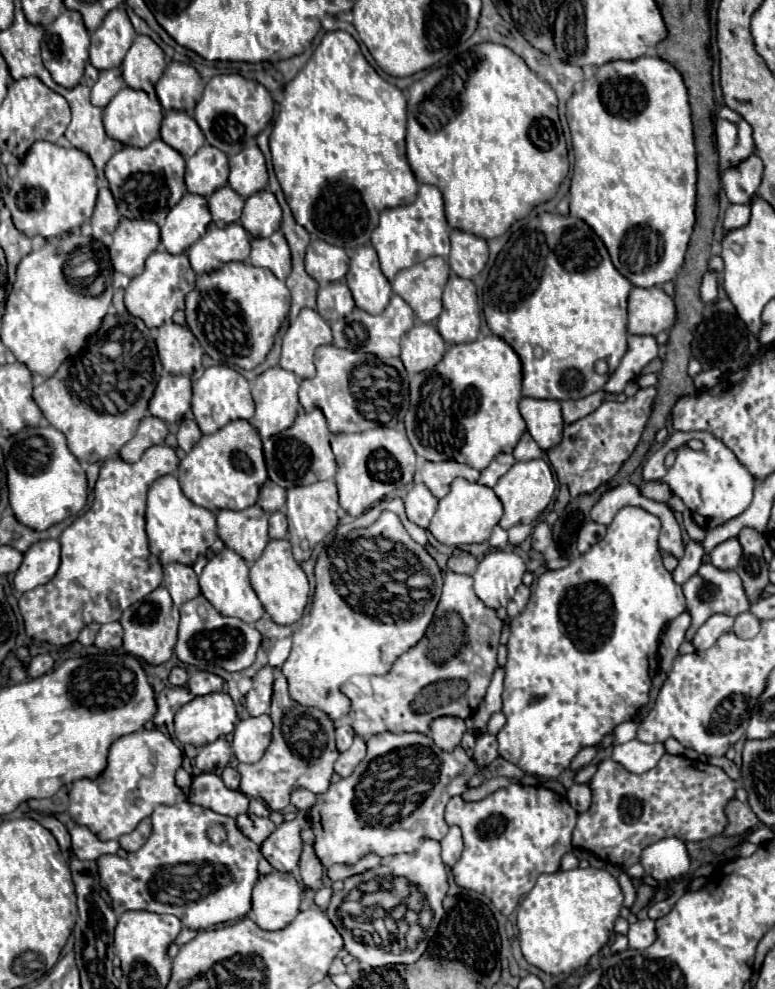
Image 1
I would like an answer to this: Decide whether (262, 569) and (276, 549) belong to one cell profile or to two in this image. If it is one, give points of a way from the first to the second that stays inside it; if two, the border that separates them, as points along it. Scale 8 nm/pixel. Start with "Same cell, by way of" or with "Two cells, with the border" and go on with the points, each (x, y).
Same cell, by way of (268, 560)

